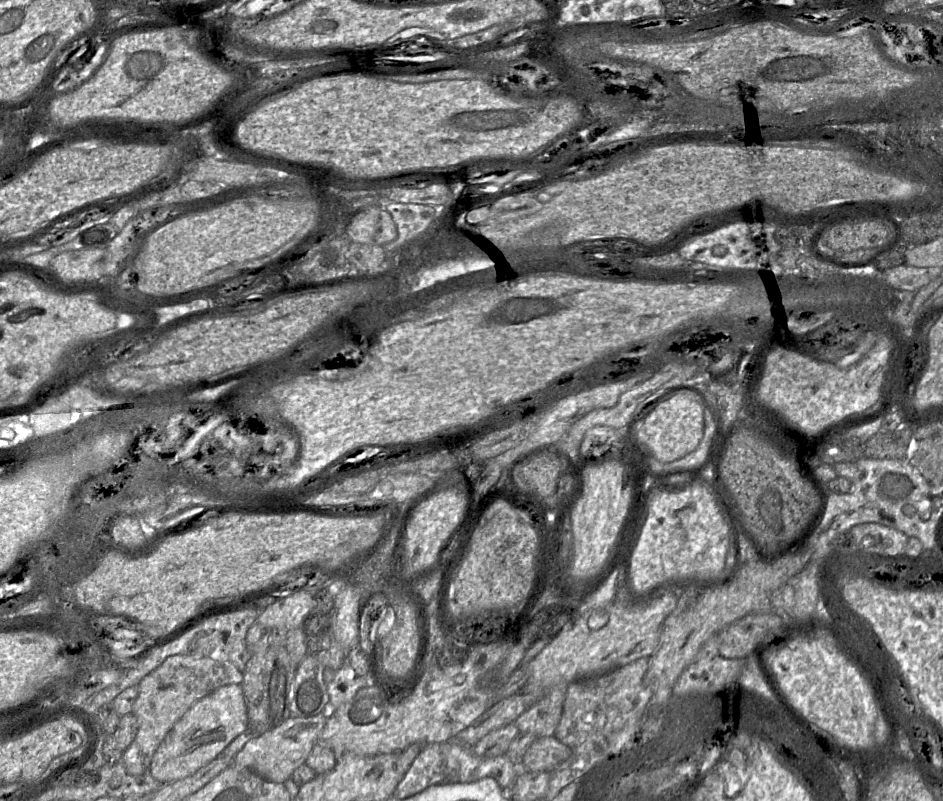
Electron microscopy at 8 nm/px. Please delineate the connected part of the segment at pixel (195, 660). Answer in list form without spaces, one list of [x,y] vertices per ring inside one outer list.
[[[188,655],[168,657],[138,684],[139,695],[133,713],[138,719],[139,729],[133,742],[123,752],[122,761],[127,771],[135,776],[144,774],[167,733],[196,701],[221,686],[242,684],[243,679],[243,672],[228,660]]]

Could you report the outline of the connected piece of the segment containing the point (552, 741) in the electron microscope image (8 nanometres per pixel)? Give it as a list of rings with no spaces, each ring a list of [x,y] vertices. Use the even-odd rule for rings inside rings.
[[[554,735],[537,737],[524,754],[521,766],[531,772],[553,771],[571,756],[571,749]]]

